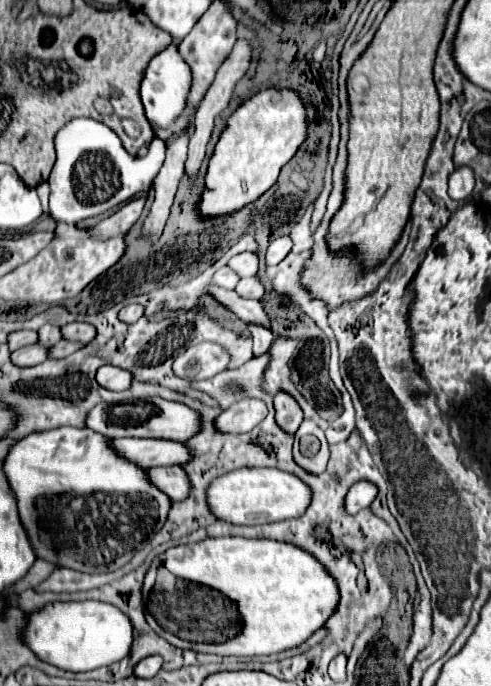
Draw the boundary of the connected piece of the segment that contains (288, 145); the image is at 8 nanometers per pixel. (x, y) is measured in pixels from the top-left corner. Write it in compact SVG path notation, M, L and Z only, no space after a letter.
M261 90L245 100L227 120L205 172L205 190L197 202L201 218L217 218L239 212L267 192L281 168L295 156L307 136L307 116L299 94L293 90Z

